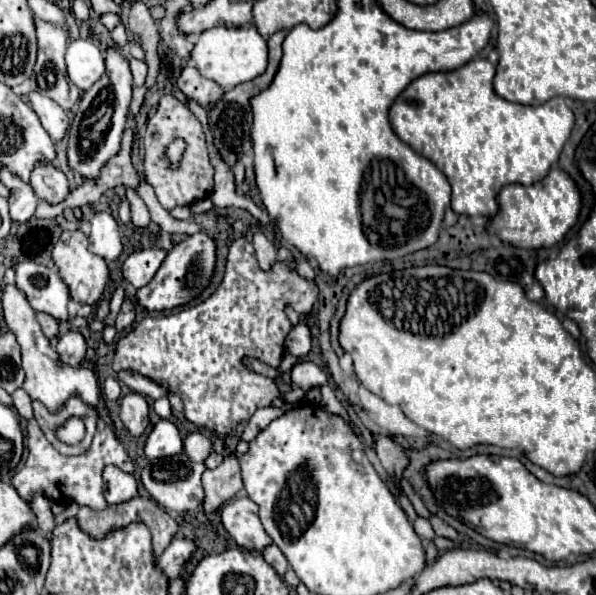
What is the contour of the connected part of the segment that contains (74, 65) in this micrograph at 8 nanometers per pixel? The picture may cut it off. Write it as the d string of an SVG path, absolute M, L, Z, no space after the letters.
M74 40L68 46L66 52L66 64L68 64L68 76L70 80L80 88L88 90L94 82L102 78L104 68L104 54L100 48L90 40Z

